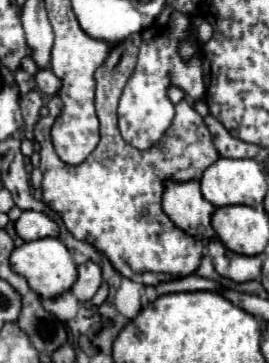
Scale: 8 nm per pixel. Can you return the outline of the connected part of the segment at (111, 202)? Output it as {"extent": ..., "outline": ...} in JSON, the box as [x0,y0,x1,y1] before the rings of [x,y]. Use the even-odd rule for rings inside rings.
{"extent":[34,34,220,286],"outline":[[[130,34],[112,48],[108,60],[96,70],[96,114],[100,118],[102,138],[86,162],[68,166],[54,152],[50,140],[50,126],[56,118],[54,96],[48,102],[50,114],[36,124],[34,136],[42,146],[38,166],[42,170],[42,202],[60,214],[66,228],[78,240],[102,250],[122,276],[144,286],[154,286],[194,274],[204,248],[200,240],[184,234],[184,230],[176,228],[162,212],[166,182],[200,180],[204,170],[214,164],[220,154],[214,148],[204,118],[186,100],[176,104],[176,116],[170,128],[152,148],[138,150],[122,140],[116,124],[116,108],[122,88],[134,72],[140,42],[140,34]]]}

